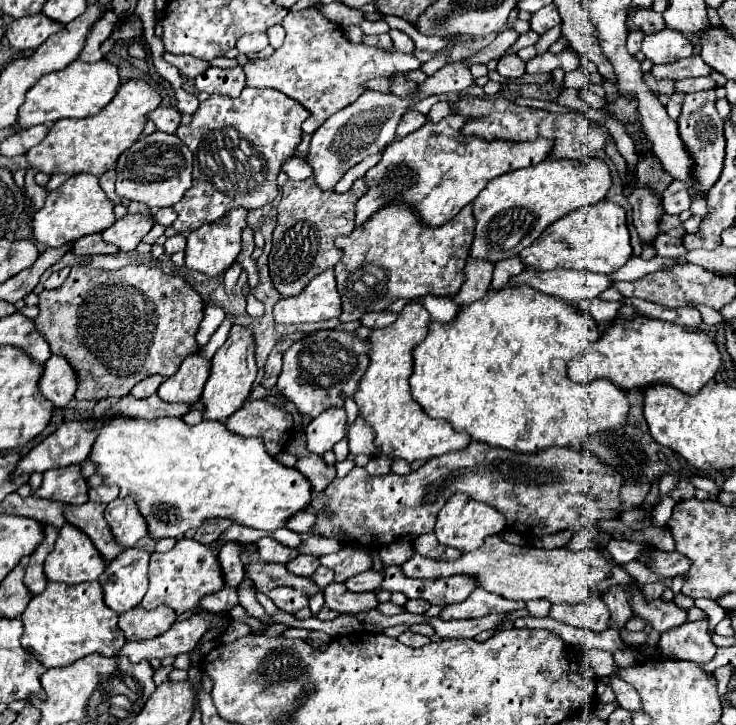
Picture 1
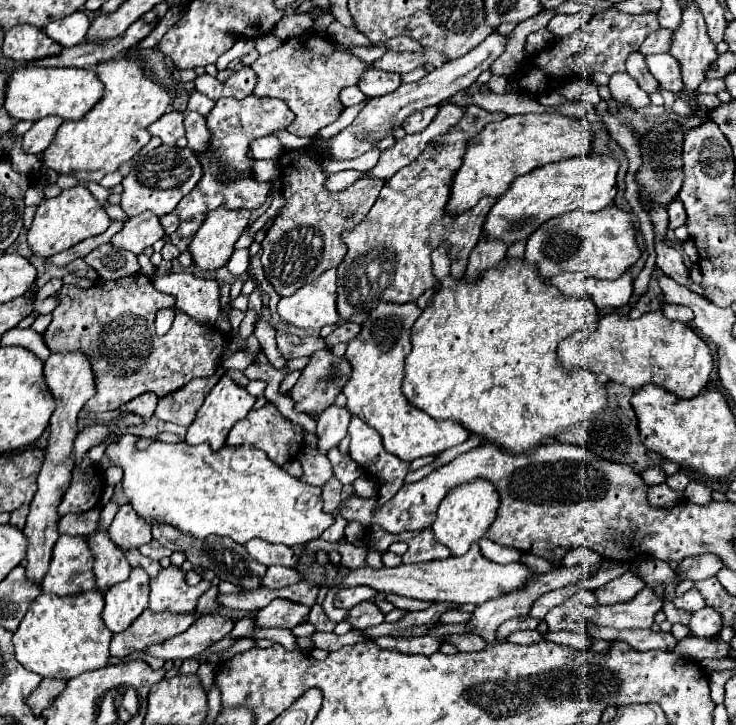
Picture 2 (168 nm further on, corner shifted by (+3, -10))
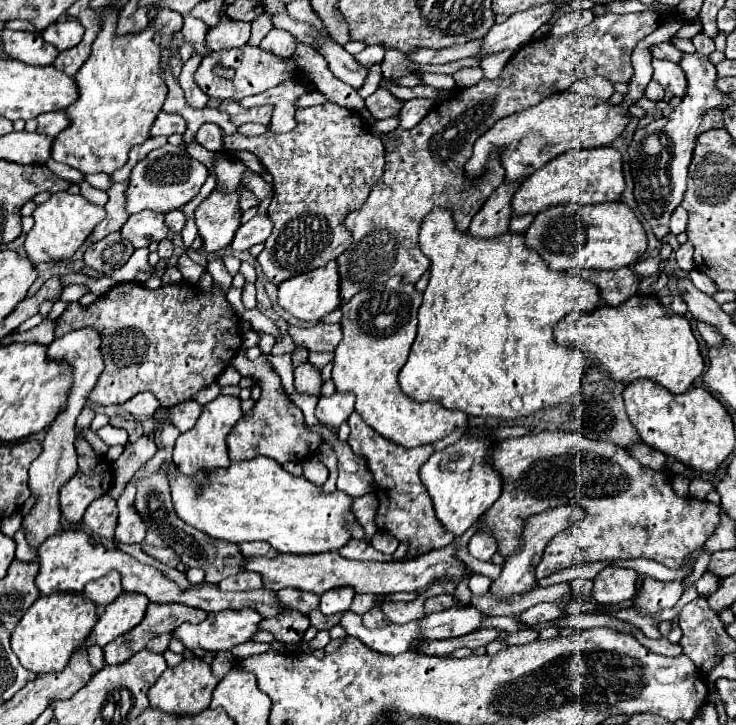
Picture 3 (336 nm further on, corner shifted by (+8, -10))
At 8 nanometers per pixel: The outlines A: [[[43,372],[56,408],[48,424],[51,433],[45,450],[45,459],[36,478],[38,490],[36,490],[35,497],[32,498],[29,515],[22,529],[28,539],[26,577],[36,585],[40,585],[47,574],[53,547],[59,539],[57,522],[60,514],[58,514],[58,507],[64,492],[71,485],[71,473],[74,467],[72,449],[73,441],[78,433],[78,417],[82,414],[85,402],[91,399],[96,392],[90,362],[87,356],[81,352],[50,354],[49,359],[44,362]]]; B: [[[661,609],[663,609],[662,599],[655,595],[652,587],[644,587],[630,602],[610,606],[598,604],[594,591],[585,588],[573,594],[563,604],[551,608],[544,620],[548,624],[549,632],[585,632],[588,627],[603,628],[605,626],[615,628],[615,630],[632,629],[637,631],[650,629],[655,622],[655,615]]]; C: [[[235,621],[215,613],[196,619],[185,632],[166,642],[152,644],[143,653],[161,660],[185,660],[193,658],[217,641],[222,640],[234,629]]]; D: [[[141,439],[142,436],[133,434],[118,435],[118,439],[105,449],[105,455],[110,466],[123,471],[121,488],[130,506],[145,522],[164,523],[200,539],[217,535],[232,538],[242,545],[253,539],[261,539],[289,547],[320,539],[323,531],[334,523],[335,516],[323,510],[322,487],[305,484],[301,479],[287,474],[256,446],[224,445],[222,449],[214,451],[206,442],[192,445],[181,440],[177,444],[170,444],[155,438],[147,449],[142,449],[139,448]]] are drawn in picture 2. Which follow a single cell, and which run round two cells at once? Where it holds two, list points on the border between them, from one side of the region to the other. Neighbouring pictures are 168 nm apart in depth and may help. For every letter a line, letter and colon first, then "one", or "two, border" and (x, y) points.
A: one
B: one
C: one
D: one

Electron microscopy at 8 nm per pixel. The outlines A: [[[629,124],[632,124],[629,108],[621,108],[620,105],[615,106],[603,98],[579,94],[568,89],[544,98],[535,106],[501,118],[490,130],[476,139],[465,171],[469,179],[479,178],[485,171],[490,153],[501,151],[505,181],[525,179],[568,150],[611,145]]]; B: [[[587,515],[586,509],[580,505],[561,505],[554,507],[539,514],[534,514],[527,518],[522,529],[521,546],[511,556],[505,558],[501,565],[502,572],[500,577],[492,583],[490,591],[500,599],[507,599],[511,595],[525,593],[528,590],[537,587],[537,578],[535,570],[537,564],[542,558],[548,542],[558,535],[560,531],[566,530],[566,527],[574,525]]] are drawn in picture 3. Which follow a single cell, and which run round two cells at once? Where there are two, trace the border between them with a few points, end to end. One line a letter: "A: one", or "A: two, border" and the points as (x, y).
A: one
B: one

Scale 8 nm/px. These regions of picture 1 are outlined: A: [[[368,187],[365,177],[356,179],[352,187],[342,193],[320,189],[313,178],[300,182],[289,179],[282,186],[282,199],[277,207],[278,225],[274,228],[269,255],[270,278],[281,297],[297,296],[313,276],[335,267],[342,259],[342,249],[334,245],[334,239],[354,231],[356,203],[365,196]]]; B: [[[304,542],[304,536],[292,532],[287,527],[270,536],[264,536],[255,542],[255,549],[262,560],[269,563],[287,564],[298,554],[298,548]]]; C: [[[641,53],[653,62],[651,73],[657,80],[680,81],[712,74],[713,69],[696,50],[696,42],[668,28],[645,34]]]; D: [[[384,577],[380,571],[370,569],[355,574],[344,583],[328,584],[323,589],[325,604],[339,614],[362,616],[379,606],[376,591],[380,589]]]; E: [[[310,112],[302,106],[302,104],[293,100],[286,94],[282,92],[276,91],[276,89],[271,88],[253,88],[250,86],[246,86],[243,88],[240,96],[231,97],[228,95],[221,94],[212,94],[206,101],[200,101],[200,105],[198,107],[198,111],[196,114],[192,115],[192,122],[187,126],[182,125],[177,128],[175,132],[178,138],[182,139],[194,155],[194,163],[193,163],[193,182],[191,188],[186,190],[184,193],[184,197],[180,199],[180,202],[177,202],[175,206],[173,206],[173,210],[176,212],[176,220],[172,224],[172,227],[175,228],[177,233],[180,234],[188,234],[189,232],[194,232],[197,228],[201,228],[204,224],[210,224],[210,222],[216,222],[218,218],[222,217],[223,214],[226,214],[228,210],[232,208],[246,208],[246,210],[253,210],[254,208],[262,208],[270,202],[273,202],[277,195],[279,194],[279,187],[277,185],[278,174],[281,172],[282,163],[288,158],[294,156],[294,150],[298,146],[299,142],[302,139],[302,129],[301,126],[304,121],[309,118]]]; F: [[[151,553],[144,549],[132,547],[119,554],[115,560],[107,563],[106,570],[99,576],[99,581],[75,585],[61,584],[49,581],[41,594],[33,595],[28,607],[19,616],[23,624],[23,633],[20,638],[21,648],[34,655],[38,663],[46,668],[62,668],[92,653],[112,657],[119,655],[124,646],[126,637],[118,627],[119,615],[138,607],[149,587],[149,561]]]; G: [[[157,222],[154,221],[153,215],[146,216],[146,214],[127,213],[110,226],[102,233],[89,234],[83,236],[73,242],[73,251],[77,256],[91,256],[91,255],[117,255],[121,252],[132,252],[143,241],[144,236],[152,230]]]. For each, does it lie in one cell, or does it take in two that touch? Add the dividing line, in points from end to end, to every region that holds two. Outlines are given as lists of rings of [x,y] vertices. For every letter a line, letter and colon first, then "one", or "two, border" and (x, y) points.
A: one
B: two, border (272, 534), (281, 543), (297, 549)
C: two, border (697, 51), (682, 59), (654, 65)
D: two, border (344, 583), (345, 587), (353, 592), (375, 591)
E: one
F: two, border (99, 581), (104, 602), (119, 614)
G: two, border (102, 233), (101, 237), (106, 242), (113, 243), (121, 250)

